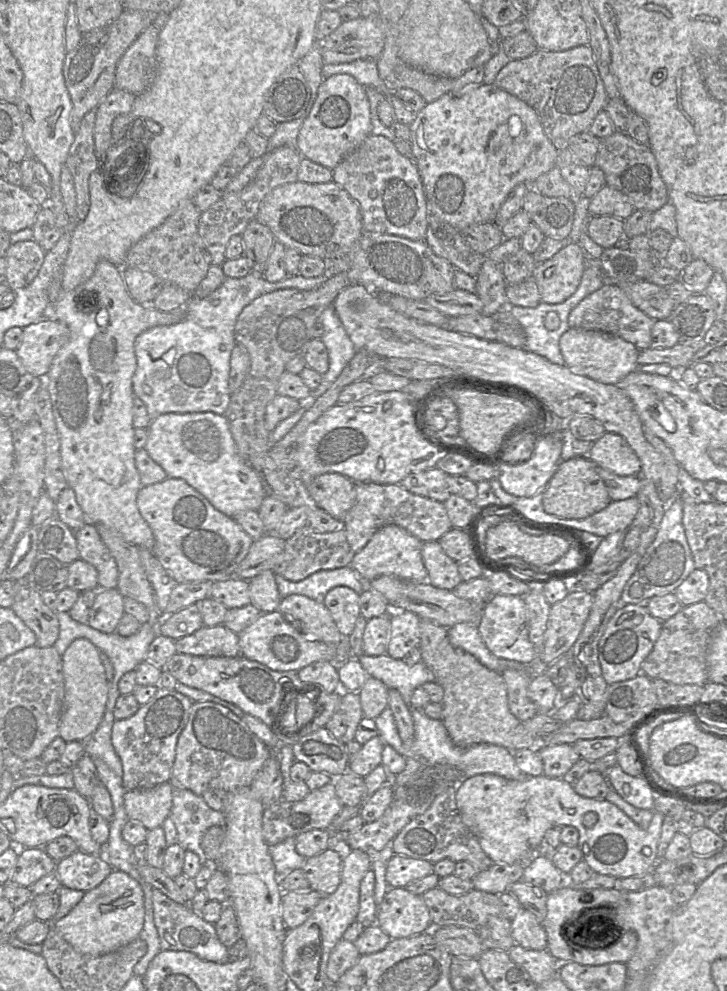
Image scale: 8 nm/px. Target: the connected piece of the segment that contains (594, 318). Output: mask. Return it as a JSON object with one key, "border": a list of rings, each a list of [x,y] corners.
{"border":[[[613,282],[605,283],[585,297],[572,309],[568,319],[570,328],[610,333],[632,343],[639,351],[650,348],[654,322],[634,306],[623,289]]]}

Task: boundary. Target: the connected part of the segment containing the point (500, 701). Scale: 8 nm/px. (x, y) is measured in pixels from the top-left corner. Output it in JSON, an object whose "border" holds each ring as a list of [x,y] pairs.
{"border":[[[421,619],[419,648],[422,662],[435,675],[435,682],[443,688],[441,721],[456,746],[488,743],[510,751],[528,748],[538,752],[547,746],[544,737],[549,734],[532,733],[511,713],[502,673],[487,668],[470,653],[454,647],[448,638],[448,628]]]}

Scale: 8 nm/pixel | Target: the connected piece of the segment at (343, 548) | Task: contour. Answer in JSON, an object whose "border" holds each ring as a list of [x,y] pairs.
{"border":[[[305,525],[285,540],[282,562],[272,571],[289,581],[297,582],[320,570],[350,566],[354,554],[343,528],[339,527],[333,532],[317,532]]]}

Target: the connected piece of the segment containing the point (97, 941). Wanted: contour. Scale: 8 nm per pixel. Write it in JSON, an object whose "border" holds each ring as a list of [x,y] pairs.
{"border":[[[123,871],[112,872],[53,927],[77,951],[99,956],[119,949],[139,937],[144,925],[144,894],[138,881]]]}

